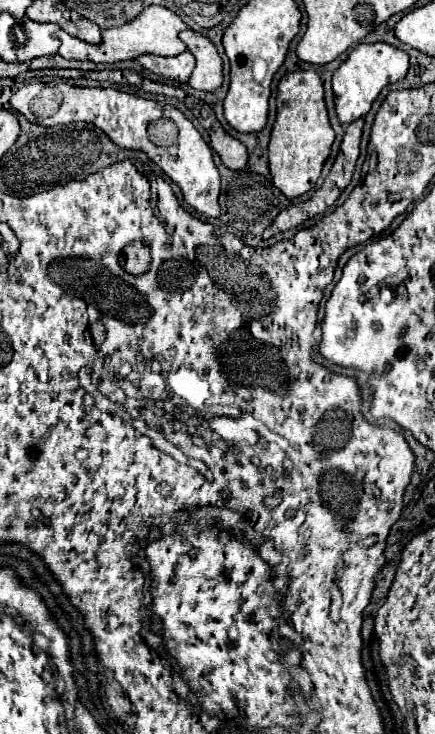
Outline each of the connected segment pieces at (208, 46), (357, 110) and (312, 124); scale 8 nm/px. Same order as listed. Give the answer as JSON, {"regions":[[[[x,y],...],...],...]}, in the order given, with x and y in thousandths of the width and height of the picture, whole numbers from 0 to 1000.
{"regions":[[[[423,41],[414,54],[432,63],[432,68],[451,79],[451,93],[432,109],[446,123],[487,125],[510,114],[510,79],[501,76],[492,60],[446,41]]],[[[883,57],[823,60],[805,71],[795,84],[786,84],[782,93],[763,104],[763,123],[772,131],[768,144],[772,144],[777,163],[786,169],[805,169],[823,163],[828,158],[837,158],[855,147],[855,139],[869,134],[878,120],[901,112],[924,109],[933,98],[938,98],[938,74],[929,68],[883,60]]],[[[685,95],[657,101],[639,114],[634,147],[639,158],[616,196],[621,237],[630,253],[648,259],[657,270],[680,270],[726,251],[740,223],[754,215],[768,193],[768,177],[745,144],[745,120],[736,104],[722,95]]]]}

